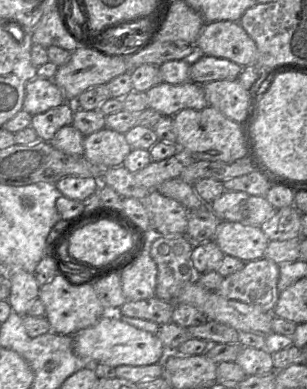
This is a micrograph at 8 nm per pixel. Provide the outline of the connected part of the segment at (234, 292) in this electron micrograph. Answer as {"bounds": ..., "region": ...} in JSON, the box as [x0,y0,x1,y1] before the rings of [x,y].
{"bounds":[215,257,279,312],"region":[[[265,257],[245,263],[242,269],[224,277],[215,293],[262,311],[273,312],[278,301],[279,265]]]}

